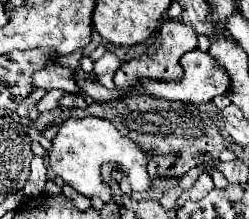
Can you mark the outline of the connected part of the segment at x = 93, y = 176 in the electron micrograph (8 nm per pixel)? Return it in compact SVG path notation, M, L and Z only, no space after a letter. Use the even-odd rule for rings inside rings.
M96 116L68 118L58 126L58 134L54 136L52 148L48 150L48 164L50 164L50 170L54 176L62 178L78 194L88 196L88 198L100 196L104 202L108 202L112 198L112 192L106 184L102 184L100 166L110 160L120 164L126 170L126 174L130 174L132 190L142 192L142 190L150 188L152 180L148 178L148 172L146 172L148 158L130 138L126 140L126 136L122 136L110 120L96 118Z

